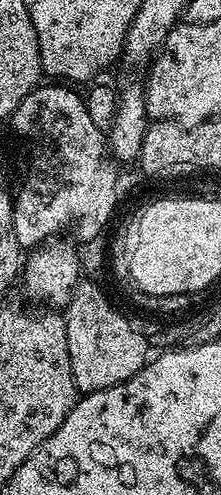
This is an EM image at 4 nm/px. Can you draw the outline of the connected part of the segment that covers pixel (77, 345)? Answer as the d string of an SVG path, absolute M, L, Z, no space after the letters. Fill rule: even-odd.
M88 278L74 288L63 315L67 330L67 350L71 354L71 372L78 393L107 390L127 382L151 359L151 344L144 334L109 301L109 296Z

